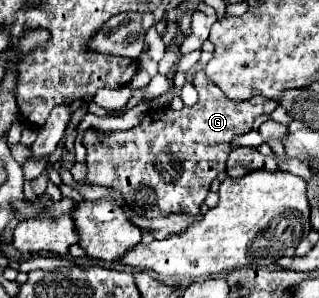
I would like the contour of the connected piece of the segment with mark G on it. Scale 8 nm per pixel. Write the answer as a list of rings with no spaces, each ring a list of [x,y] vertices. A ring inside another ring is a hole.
[[[202,70],[194,74],[194,88],[198,90],[198,102],[192,108],[178,112],[172,108],[152,110],[138,126],[126,132],[112,132],[104,140],[100,140],[94,130],[86,130],[82,138],[88,166],[86,182],[118,190],[124,202],[146,218],[168,214],[194,216],[196,206],[202,206],[208,194],[210,182],[226,170],[234,136],[250,132],[258,116],[268,116],[278,106],[274,100],[264,98],[230,104]],[[168,156],[174,160],[166,160]]]

